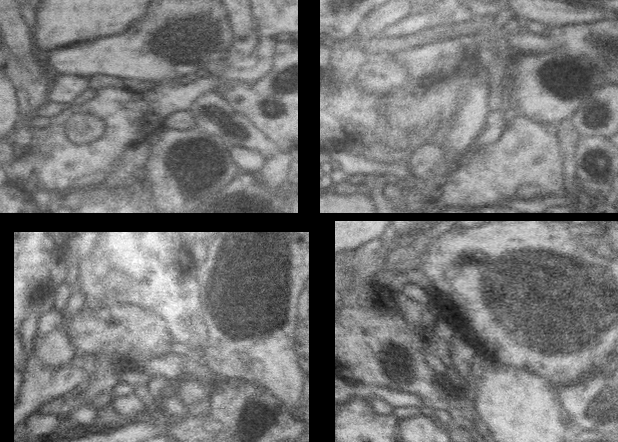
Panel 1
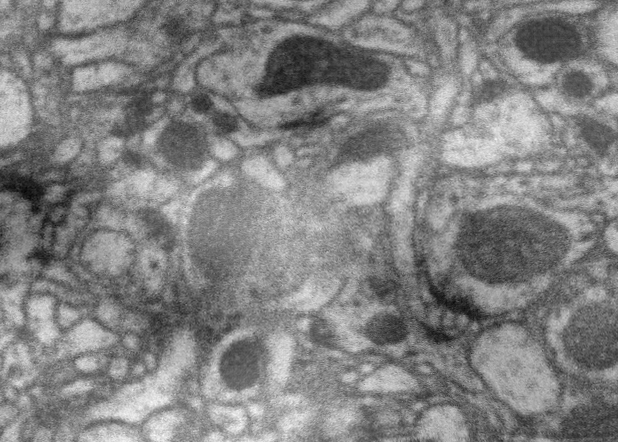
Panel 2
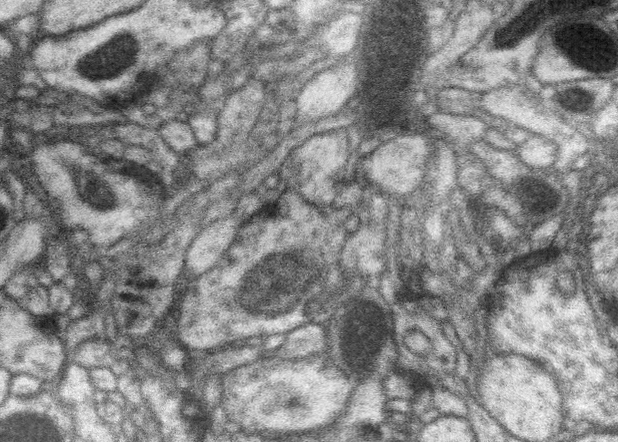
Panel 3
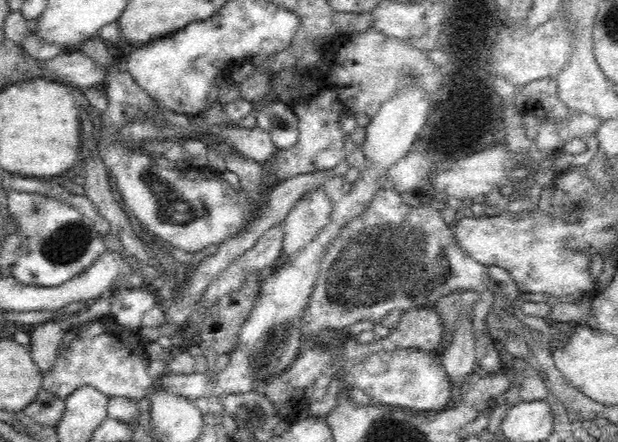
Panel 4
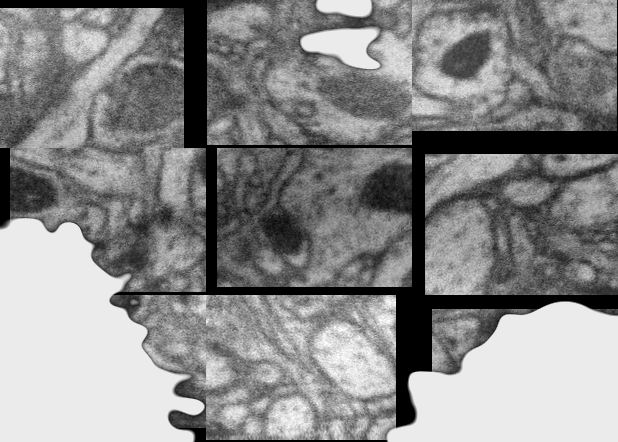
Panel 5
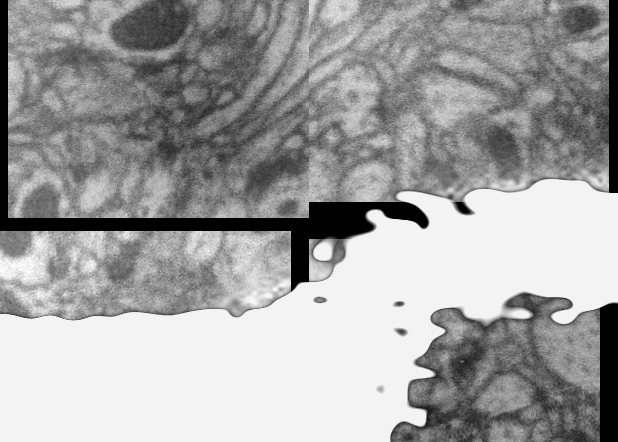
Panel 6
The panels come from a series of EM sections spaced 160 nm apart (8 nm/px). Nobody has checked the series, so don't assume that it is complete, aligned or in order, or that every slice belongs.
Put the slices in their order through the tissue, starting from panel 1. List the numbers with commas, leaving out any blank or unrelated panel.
1, 2, 5, 4, 3, 6

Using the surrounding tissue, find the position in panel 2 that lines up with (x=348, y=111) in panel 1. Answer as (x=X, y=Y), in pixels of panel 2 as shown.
(x=324, y=82)

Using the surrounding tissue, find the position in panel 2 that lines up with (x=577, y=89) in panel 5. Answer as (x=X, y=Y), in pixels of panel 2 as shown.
(x=109, y=268)

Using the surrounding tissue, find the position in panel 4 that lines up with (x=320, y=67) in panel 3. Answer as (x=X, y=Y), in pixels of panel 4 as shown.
(x=400, y=69)

